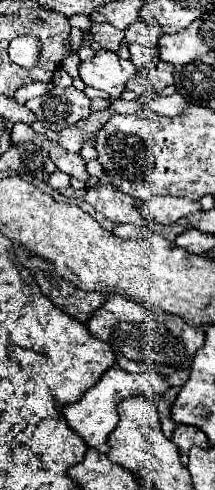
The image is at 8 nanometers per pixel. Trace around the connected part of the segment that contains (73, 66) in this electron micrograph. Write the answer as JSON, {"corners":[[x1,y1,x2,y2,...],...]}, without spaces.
{"corners":[[77,50,73,51,72,55,69,58,66,58,62,62,62,68,73,78,79,79,79,64,81,64,81,60,79,60,79,56,77,55]]}

